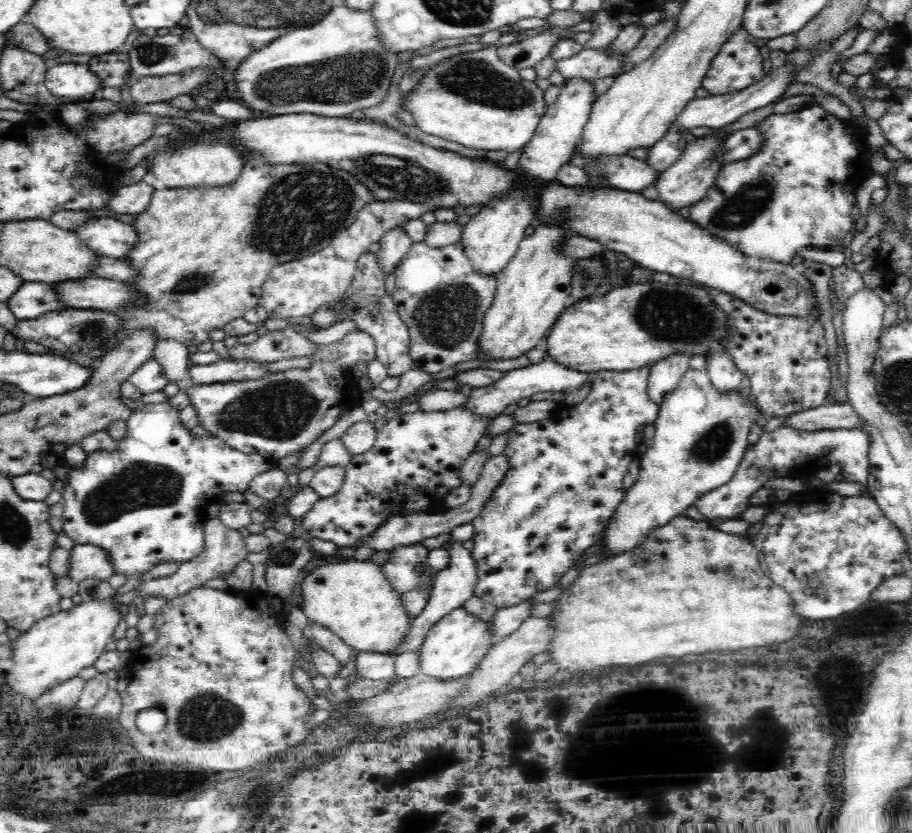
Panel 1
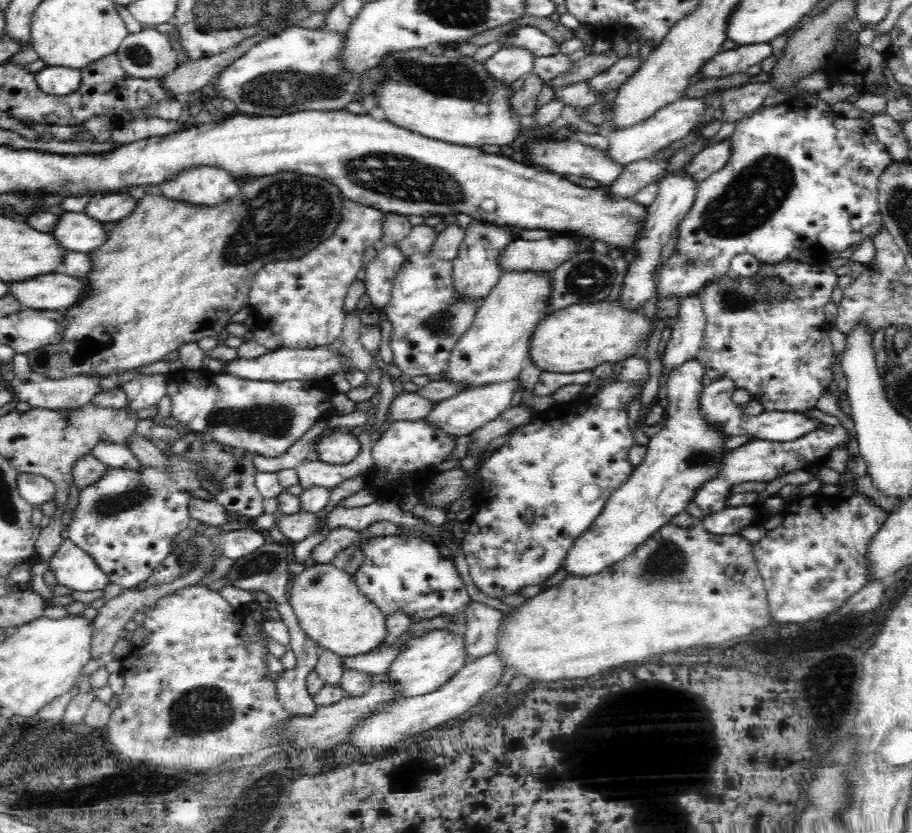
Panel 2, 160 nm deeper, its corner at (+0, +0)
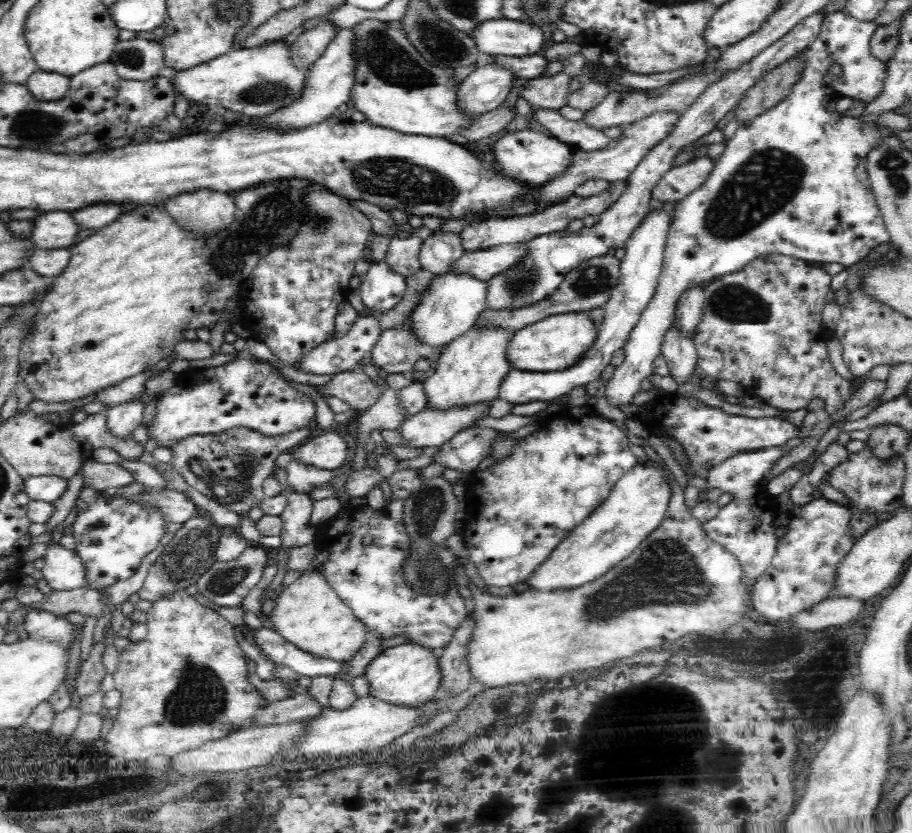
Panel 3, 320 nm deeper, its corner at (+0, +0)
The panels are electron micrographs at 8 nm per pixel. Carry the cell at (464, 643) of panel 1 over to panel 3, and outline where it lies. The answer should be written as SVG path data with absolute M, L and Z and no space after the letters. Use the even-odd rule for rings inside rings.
M404 643L378 652L364 668L363 676L368 683L368 696L396 707L421 707L440 687L439 660L434 651L420 644Z

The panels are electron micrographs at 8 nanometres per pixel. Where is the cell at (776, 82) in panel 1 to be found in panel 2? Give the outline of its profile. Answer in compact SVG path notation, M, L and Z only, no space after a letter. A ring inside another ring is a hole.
M680 99L674 100L672 104L656 110L652 116L648 116L647 120L632 127L620 128L618 132L610 132L608 137L608 148L604 153L620 167L624 168L630 163L651 157L654 153L658 153L674 140L680 140L682 136L686 136L688 132L696 128L696 124L700 120L704 120L706 116L710 116L710 107L704 105L704 99Z

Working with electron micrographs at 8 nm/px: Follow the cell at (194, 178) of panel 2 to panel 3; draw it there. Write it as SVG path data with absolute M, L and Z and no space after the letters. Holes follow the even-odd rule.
M210 189L180 193L165 200L164 204L166 212L176 220L176 224L179 224L180 228L184 228L184 231L194 233L194 235L202 235L204 240L227 229L232 224L235 212L233 194L210 191Z

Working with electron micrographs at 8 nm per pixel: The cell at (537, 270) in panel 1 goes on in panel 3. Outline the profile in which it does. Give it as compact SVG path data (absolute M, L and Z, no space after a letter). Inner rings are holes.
M474 326L452 340L445 346L444 352L432 367L432 374L422 381L424 393L426 393L426 410L432 412L448 412L452 408L468 408L486 404L497 397L500 382L512 369L508 363L507 351L513 334L507 334L505 330L484 330L479 332Z

